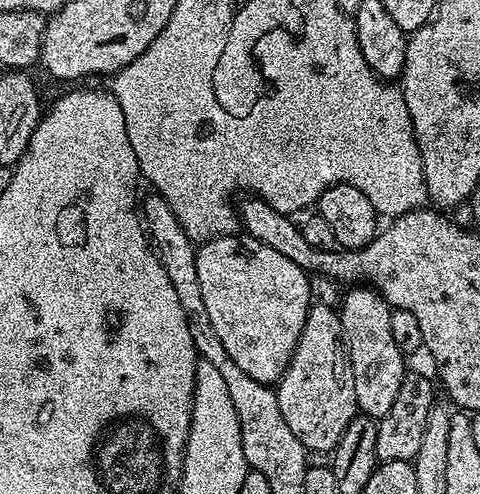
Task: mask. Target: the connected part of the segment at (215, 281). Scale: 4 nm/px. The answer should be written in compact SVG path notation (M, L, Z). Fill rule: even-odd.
M247 234L219 236L203 241L196 249L196 265L198 286L202 286L206 314L210 314L210 323L214 325L222 346L226 346L226 354L230 354L234 363L245 374L250 374L250 378L269 386L275 385L288 368L298 338L302 334L306 314L314 303L312 288L308 285L309 273L290 262L286 254L278 254L278 250L262 246L262 242Z

